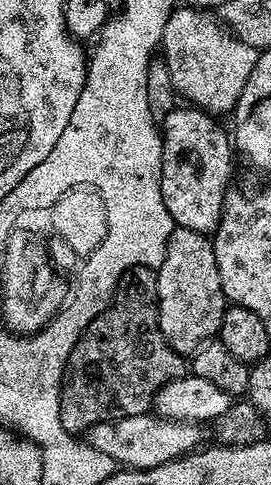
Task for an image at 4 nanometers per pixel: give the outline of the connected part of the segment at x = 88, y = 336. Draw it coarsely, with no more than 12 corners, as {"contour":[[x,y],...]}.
{"contour":[[130,267],[82,331],[60,418],[91,425],[153,408],[185,376],[160,330],[156,270]]}

